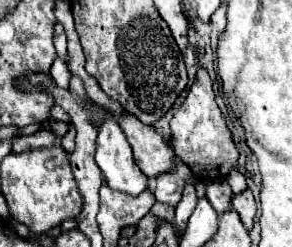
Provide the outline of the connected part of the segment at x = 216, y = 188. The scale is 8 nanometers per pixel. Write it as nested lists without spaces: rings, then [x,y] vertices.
[[[227,181],[223,183],[207,183],[207,199],[209,203],[213,205],[213,209],[223,215],[225,211],[231,209],[231,199],[233,199],[233,193],[231,193],[231,187]]]

